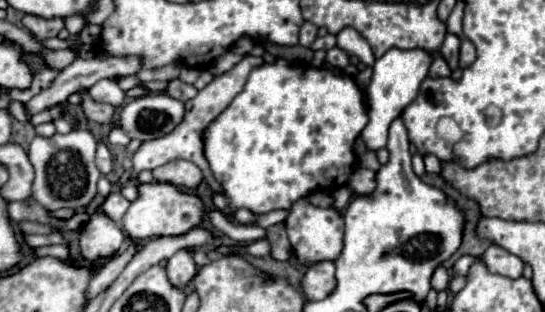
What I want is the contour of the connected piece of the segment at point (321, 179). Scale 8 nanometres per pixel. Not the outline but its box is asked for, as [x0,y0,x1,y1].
[204,58,368,218]

